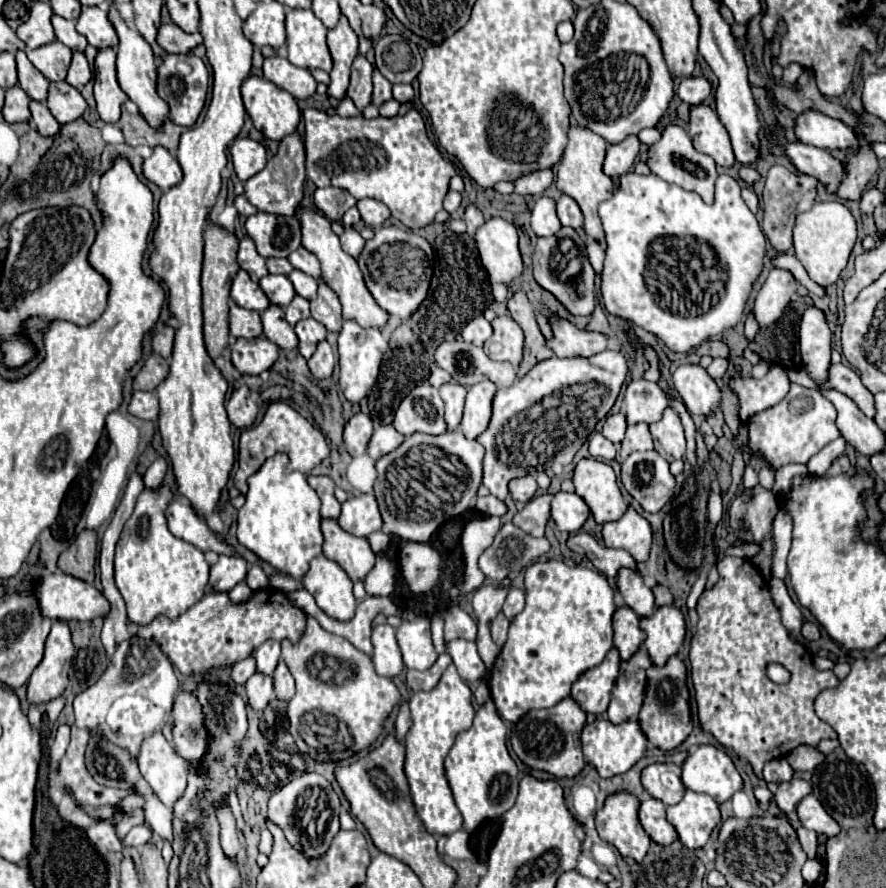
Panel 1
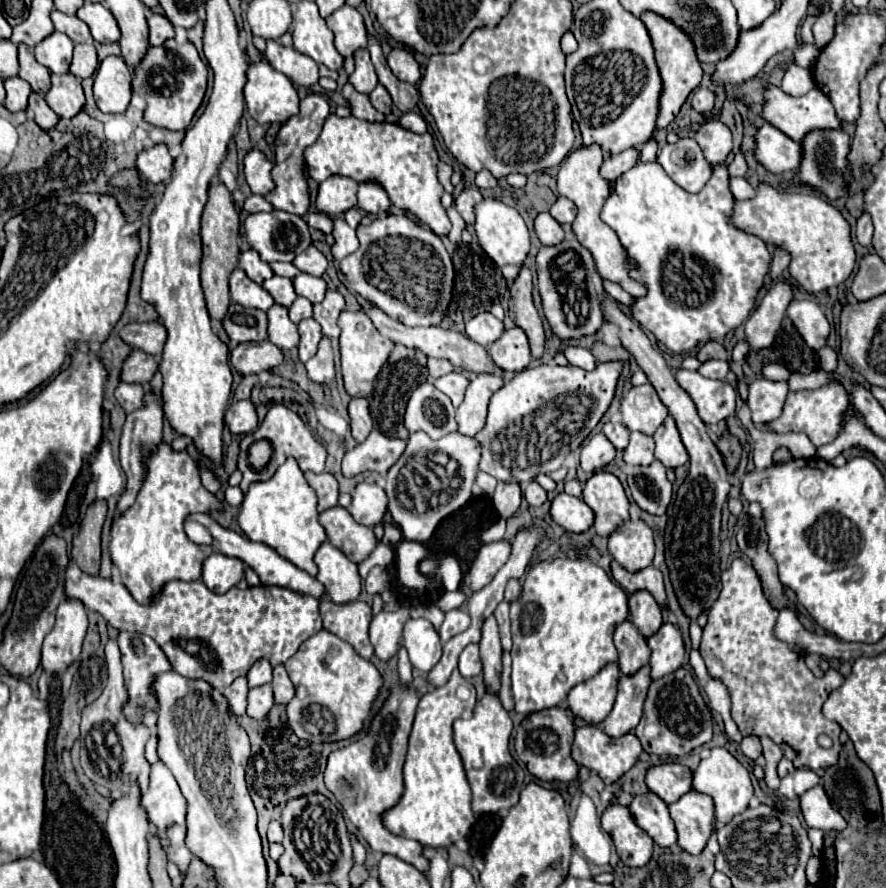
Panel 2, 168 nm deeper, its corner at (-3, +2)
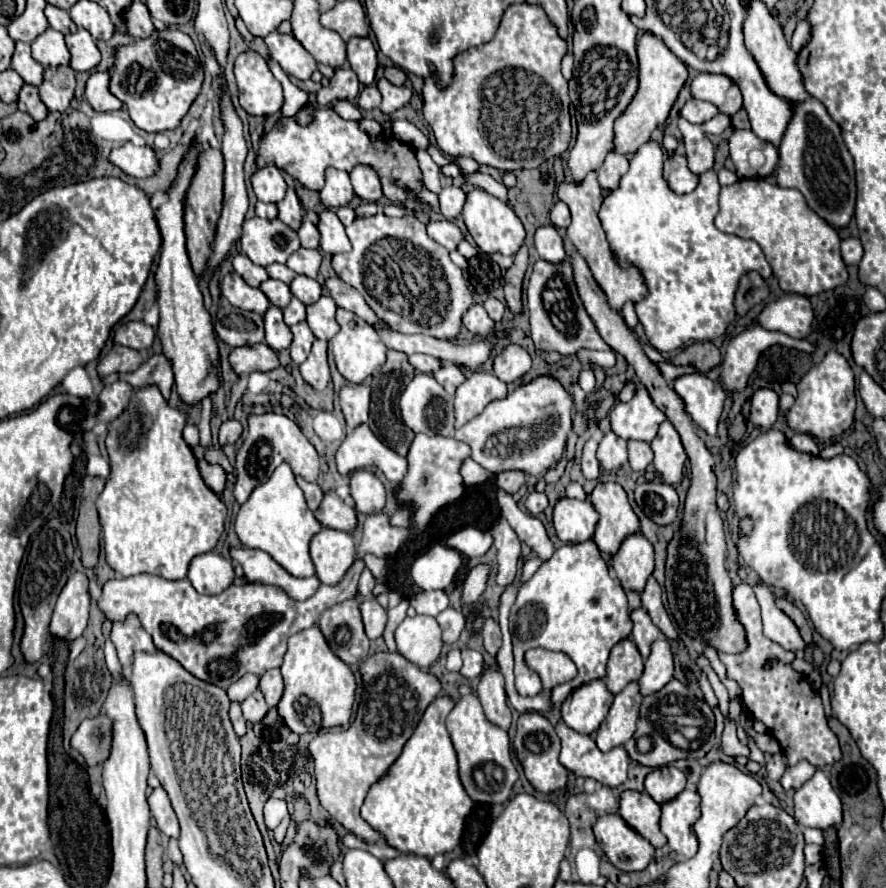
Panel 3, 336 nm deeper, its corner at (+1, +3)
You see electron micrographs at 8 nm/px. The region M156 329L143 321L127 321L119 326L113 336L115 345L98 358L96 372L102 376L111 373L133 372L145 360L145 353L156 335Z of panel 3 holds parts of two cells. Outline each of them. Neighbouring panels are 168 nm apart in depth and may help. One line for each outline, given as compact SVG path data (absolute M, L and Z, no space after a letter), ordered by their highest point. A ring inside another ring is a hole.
M127 321L115 330L113 342L145 353L153 345L155 333L156 329L143 321Z
M115 344L106 355L98 358L96 372L100 374L100 377L108 376L114 372L133 372L141 366L144 360L143 352Z

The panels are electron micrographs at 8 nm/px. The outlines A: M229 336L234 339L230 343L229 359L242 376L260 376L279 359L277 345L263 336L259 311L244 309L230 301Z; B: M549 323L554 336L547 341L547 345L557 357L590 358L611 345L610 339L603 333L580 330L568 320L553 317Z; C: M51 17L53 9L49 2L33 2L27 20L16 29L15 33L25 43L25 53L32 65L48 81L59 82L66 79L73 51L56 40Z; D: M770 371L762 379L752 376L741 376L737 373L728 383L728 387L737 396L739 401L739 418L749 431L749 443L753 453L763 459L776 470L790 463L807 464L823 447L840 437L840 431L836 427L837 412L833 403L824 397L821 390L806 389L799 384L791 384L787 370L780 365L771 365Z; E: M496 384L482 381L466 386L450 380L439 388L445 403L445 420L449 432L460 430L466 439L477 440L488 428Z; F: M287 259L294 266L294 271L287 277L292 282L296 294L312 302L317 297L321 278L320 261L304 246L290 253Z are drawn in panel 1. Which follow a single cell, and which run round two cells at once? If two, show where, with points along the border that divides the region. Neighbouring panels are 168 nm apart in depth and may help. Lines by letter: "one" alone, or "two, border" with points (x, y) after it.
A: two, border (262, 335), (260, 334), (253, 338), (239, 337), (234, 340)
B: one
C: two, border (55, 40), (40, 46), (26, 50)
D: two, border (791, 384), (779, 402), (754, 414), (745, 425)
E: two, border (467, 388), (463, 398), (464, 402), (458, 425), (459, 429)
F: two, border (294, 268), (306, 272), (319, 280)

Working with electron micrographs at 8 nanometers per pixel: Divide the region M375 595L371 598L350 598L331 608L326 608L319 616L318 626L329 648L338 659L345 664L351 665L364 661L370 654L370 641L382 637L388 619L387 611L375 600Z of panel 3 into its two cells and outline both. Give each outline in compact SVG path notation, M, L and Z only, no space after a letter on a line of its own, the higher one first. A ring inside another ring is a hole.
M373 595L371 598L361 598L359 603L360 614L369 641L382 637L388 619L385 607L383 607L382 602L379 606L379 602L375 600L375 597Z
M350 598L335 604L326 608L318 620L329 648L347 665L360 663L370 654L370 641L365 633L359 603L359 598Z

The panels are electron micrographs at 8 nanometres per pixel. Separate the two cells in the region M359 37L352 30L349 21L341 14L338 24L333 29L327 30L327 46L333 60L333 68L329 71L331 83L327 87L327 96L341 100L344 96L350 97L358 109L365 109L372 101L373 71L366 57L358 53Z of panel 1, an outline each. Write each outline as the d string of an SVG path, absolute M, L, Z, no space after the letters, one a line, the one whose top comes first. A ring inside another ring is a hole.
M341 14L333 29L327 30L327 46L333 60L333 68L329 71L331 83L327 87L327 96L338 100L344 98L354 58L359 54L358 41L359 37L344 14Z
M362 54L354 58L345 96L350 97L358 109L365 109L372 101L374 68Z

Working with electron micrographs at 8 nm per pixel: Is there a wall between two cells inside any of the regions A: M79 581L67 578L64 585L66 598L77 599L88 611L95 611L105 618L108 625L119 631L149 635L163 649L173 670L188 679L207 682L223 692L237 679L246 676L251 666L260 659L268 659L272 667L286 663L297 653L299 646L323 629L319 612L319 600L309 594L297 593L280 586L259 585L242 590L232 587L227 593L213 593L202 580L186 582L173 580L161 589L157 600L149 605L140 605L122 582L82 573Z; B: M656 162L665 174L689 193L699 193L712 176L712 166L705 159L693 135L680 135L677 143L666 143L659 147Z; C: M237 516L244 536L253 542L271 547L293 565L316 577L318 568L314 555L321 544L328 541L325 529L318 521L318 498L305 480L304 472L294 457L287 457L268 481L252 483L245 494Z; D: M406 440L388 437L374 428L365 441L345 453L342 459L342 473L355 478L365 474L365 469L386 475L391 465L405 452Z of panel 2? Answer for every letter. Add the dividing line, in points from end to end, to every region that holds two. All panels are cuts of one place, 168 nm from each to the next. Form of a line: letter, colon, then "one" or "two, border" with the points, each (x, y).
A: one
B: one
C: one
D: one

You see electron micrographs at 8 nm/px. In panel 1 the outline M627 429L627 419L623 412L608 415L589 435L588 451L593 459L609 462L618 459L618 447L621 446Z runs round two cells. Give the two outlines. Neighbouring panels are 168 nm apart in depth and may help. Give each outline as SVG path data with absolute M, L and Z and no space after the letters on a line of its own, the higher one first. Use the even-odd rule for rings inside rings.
M623 412L608 415L599 425L599 429L614 446L619 447L624 439L627 429L627 419Z
M600 429L593 430L589 435L588 451L593 459L609 462L610 460L618 459L618 447L614 446L610 440L602 435Z

